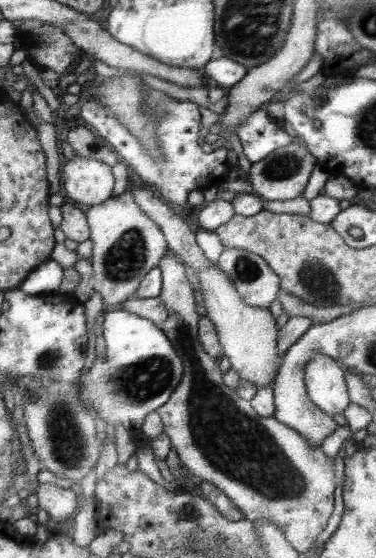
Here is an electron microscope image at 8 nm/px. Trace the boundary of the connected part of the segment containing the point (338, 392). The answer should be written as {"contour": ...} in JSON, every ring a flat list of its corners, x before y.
{"contour":[[317,353,306,366,304,379,310,401,326,416,340,415,349,407,344,371,336,359]]}

